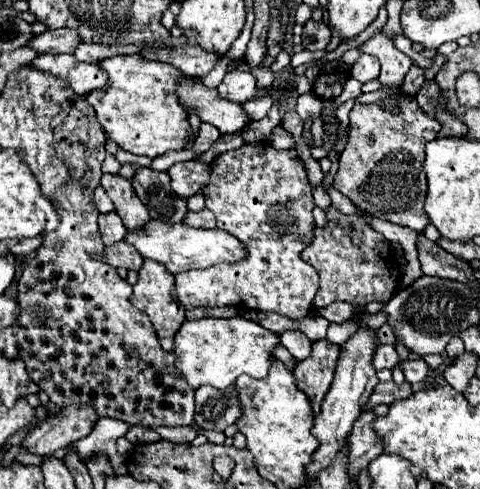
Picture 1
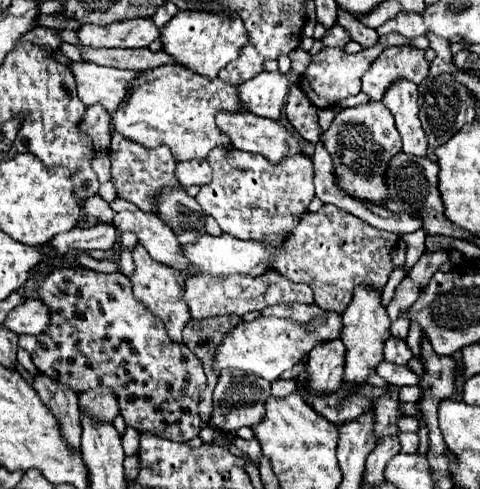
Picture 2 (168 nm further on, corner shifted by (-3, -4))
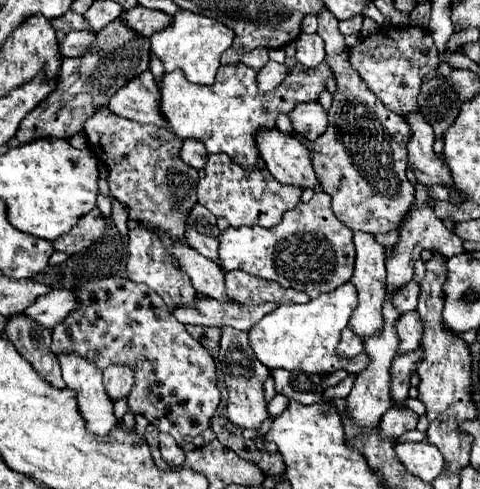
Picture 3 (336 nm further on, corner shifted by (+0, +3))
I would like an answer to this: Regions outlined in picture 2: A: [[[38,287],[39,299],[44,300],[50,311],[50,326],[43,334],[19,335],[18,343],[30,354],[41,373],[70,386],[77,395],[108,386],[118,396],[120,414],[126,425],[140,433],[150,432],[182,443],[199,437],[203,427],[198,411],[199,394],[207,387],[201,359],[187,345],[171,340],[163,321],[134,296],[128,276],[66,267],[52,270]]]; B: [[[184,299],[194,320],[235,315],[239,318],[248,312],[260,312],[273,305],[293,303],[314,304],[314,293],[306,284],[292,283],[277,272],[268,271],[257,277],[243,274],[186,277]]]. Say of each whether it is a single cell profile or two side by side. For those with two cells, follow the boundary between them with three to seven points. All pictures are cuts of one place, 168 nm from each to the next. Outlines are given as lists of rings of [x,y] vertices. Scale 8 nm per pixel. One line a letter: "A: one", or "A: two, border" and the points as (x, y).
A: one
B: one

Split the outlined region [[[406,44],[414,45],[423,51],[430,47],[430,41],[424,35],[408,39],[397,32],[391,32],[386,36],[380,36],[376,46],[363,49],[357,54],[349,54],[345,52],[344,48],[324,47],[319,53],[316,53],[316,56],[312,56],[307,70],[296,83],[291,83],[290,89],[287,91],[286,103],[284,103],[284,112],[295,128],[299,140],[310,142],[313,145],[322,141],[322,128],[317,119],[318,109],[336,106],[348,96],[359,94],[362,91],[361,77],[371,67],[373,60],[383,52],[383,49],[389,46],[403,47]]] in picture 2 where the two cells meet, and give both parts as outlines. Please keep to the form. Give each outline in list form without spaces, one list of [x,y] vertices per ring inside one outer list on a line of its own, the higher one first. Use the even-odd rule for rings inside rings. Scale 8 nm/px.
[[[397,32],[380,36],[376,46],[363,49],[357,52],[357,54],[349,54],[345,52],[344,48],[324,47],[319,53],[316,53],[316,56],[312,56],[311,63],[307,66],[307,70],[303,72],[303,75],[300,76],[296,83],[317,109],[336,106],[336,104],[348,98],[348,96],[359,94],[359,92],[362,91],[361,77],[363,77],[363,74],[371,67],[373,60],[383,52],[384,48],[388,48],[389,46],[403,47],[406,44],[414,45],[416,48],[420,48],[423,51],[430,47],[430,41],[424,35],[408,39],[405,38],[405,36],[399,35]]]
[[[291,83],[284,103],[287,119],[295,128],[299,140],[317,145],[322,141],[322,128],[318,121],[318,109],[310,102],[297,83]]]

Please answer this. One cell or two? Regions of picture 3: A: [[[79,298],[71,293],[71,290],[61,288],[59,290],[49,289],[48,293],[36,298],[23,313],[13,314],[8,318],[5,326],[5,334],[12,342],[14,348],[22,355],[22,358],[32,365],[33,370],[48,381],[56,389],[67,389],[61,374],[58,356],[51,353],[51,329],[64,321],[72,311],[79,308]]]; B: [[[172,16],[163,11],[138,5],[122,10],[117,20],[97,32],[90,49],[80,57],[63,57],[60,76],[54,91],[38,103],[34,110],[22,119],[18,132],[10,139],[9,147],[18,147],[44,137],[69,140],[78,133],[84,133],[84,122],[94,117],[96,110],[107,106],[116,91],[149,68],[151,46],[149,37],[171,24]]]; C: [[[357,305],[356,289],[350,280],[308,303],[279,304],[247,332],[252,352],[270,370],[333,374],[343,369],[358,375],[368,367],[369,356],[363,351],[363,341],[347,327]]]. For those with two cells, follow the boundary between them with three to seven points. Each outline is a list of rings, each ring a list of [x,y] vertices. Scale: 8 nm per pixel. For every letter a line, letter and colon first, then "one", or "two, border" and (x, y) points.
A: two, border (23, 312), (26, 316), (50, 330)
B: two, border (117, 20), (121, 20), (137, 33), (148, 38)
C: two, border (346, 326), (340, 332), (340, 337), (334, 350), (343, 357), (353, 357), (362, 351)

